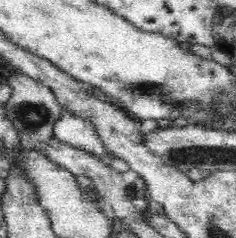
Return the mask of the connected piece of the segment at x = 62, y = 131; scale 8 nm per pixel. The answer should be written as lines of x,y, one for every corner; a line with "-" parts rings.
62,110
60,120
54,125
53,134
60,141
66,141
70,145
98,155
106,165
110,165
110,167
120,170
120,172
127,172
130,169
130,165
125,160
114,157
104,148
99,136
86,120
82,120
65,110

